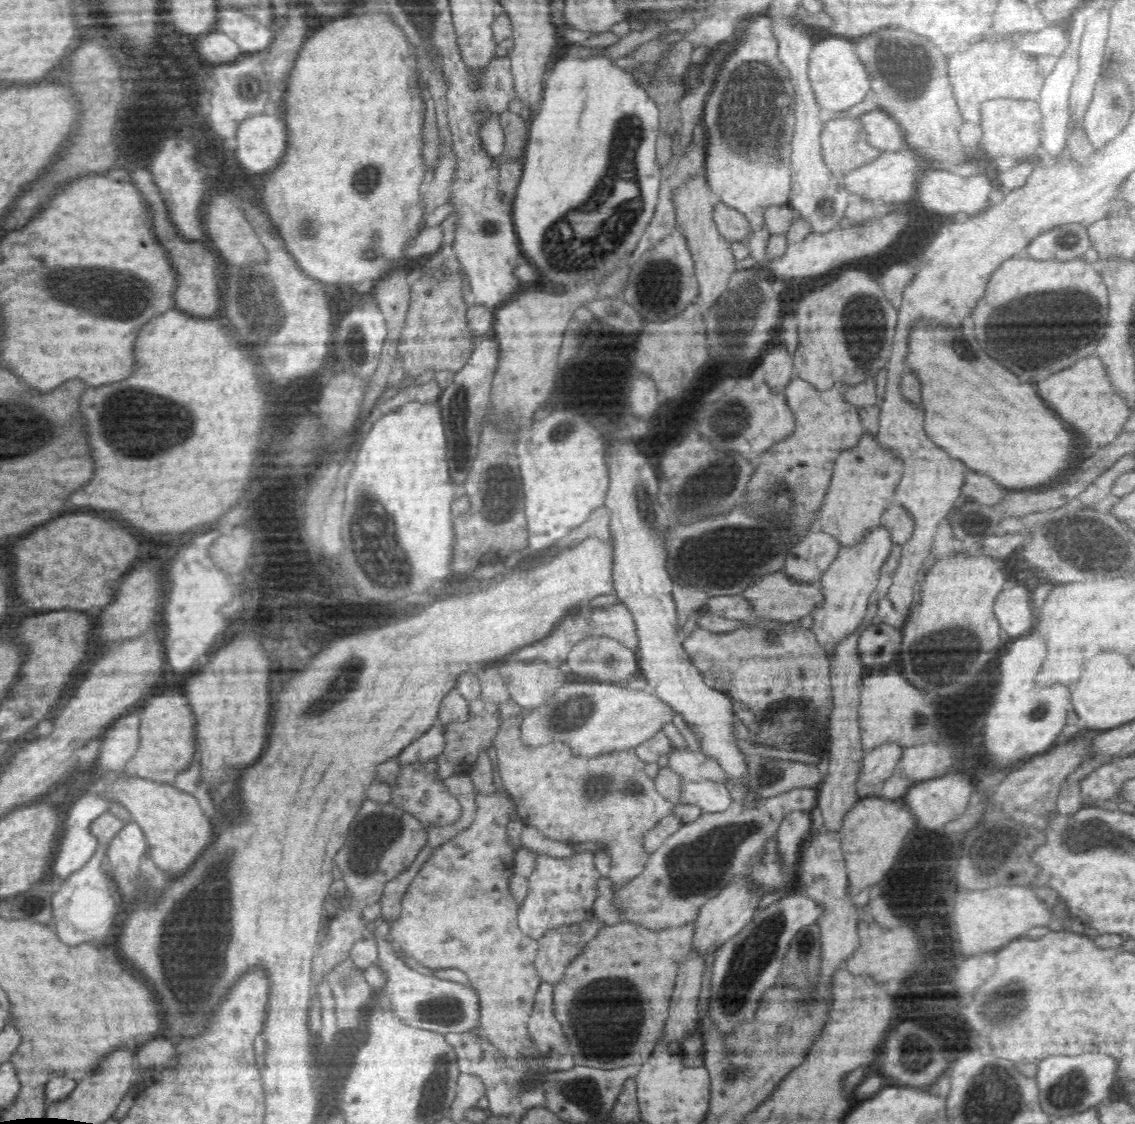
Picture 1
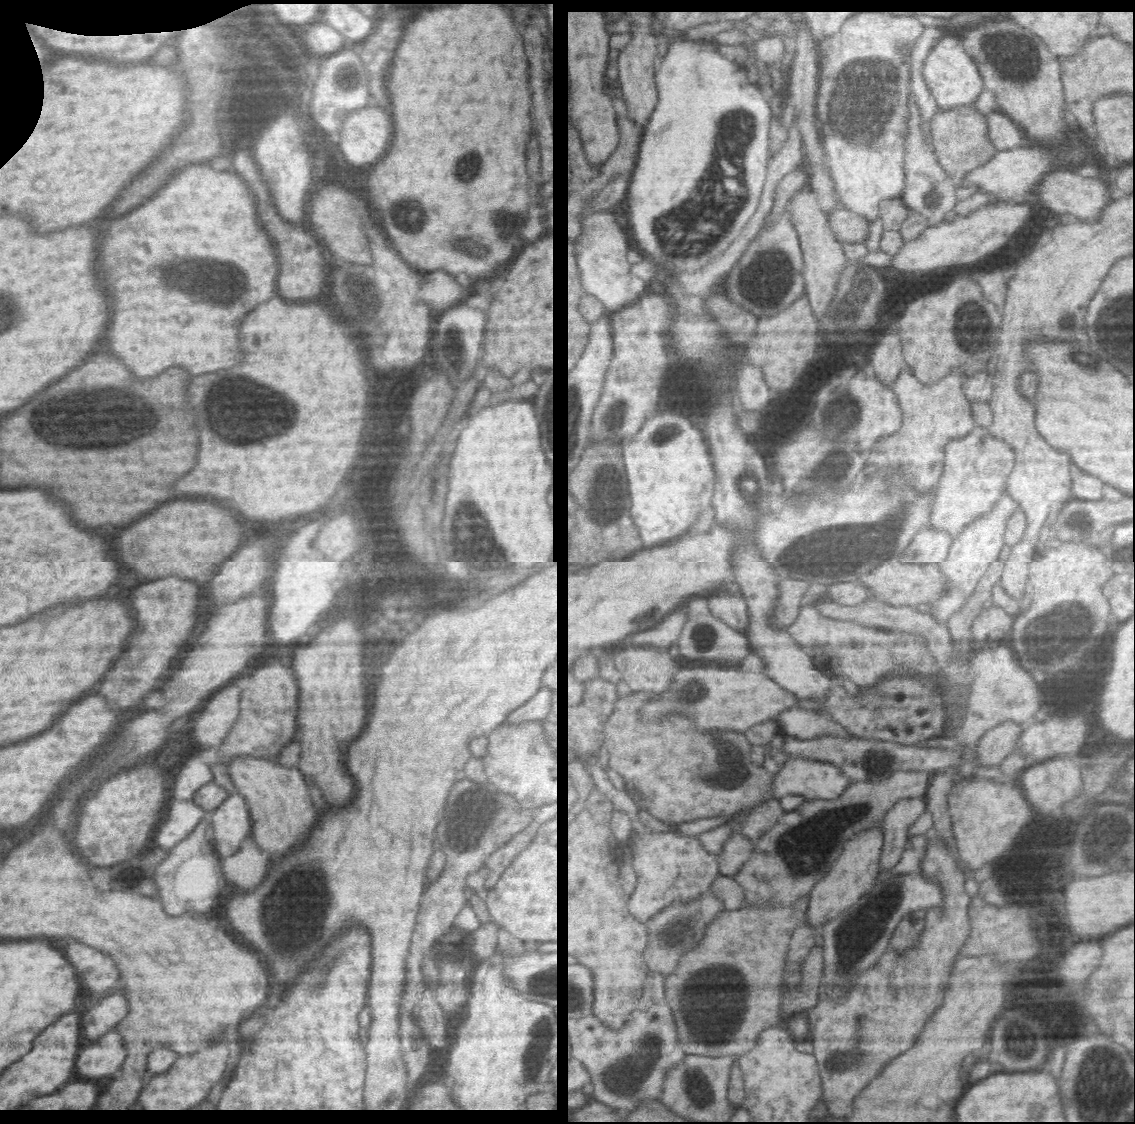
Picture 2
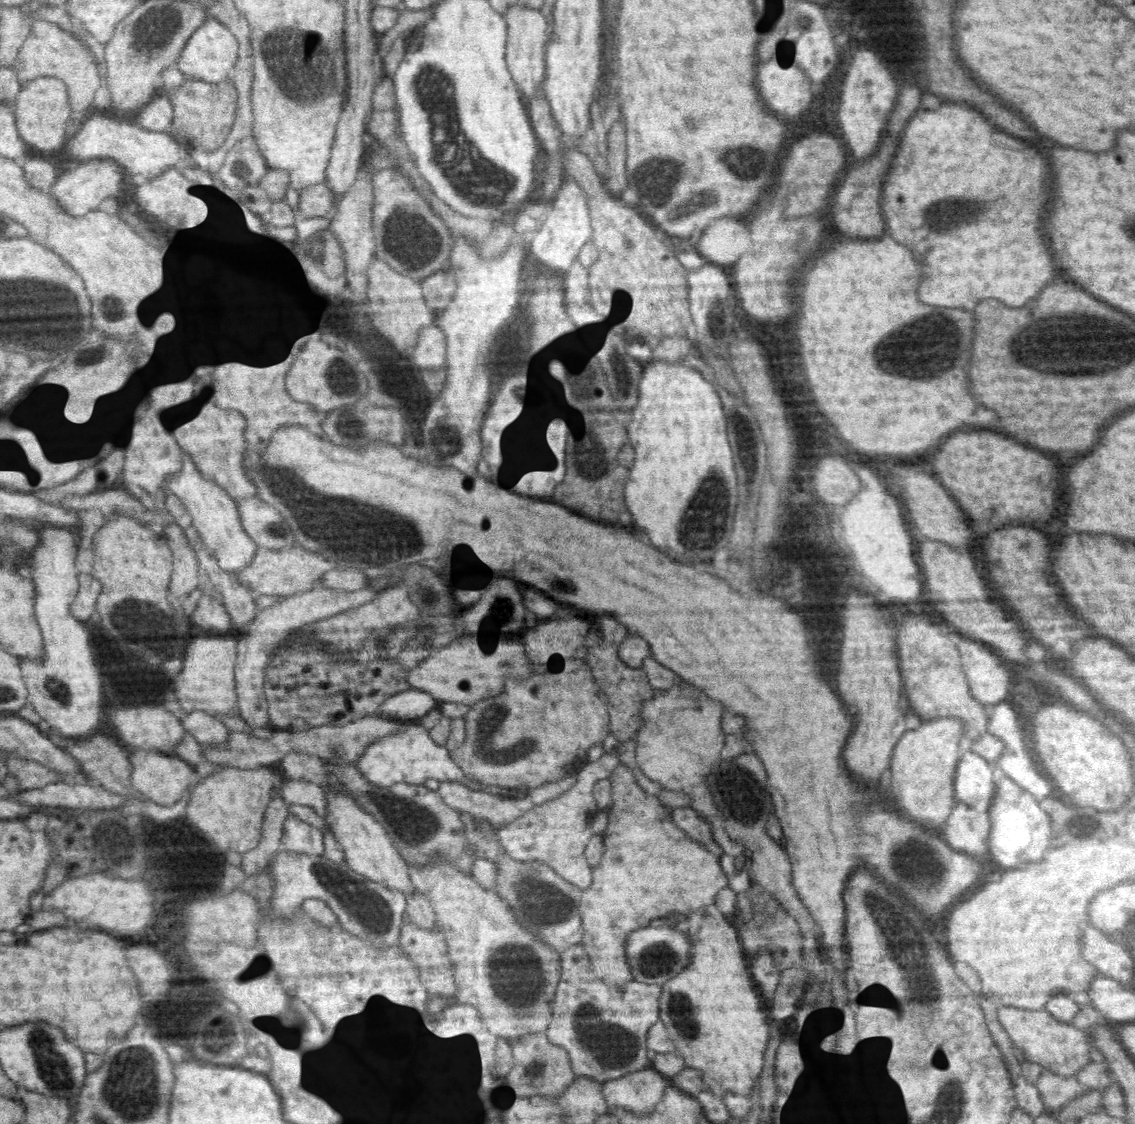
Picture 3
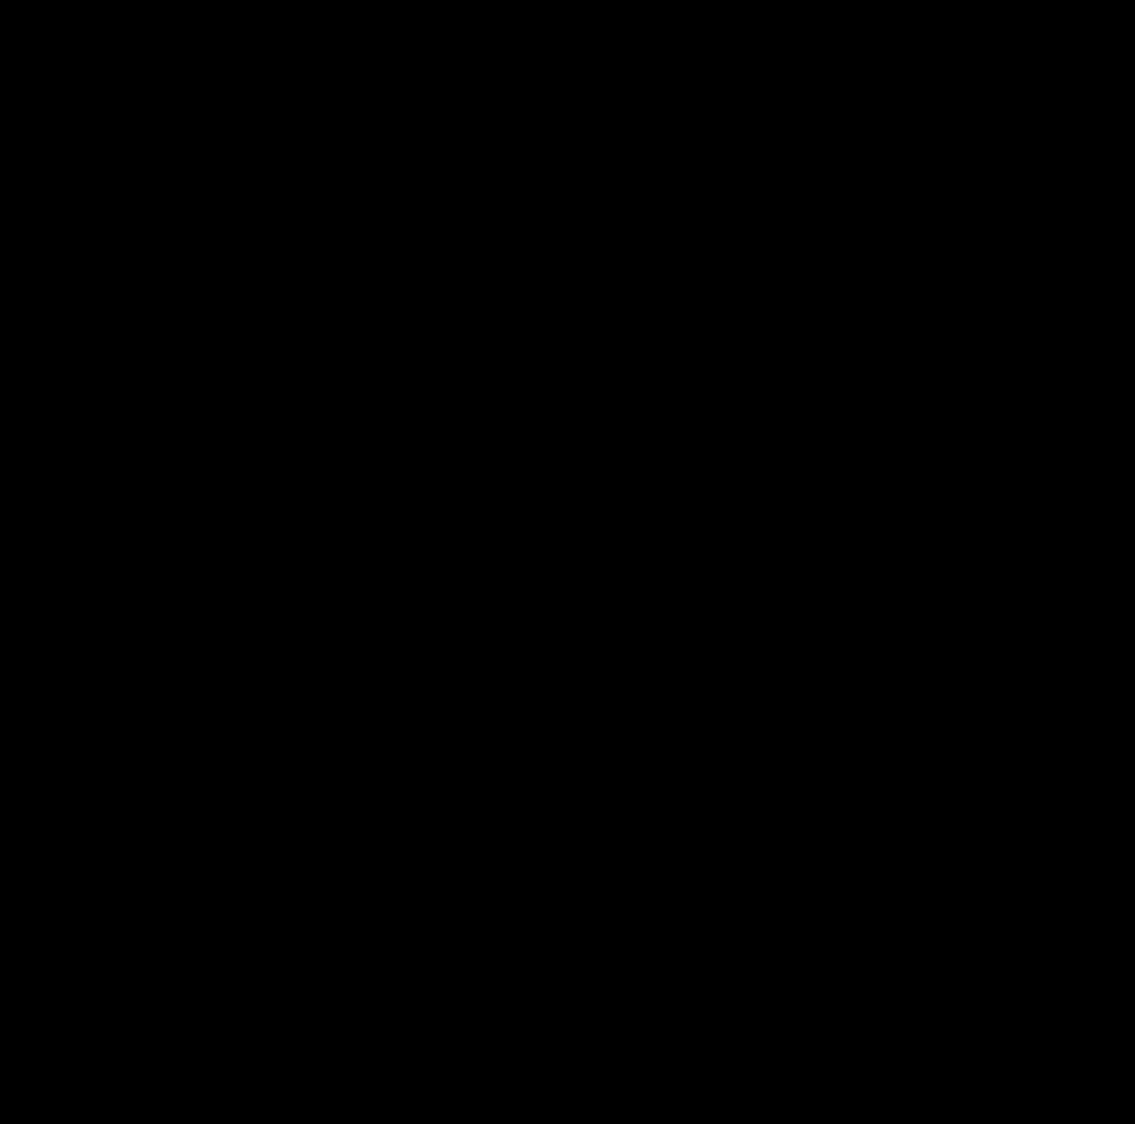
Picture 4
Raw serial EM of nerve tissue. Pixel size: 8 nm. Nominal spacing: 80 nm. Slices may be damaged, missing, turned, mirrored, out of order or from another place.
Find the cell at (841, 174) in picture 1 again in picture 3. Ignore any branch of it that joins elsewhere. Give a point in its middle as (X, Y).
(202, 114)

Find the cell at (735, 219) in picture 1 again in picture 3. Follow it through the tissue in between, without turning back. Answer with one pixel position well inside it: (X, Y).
(314, 201)

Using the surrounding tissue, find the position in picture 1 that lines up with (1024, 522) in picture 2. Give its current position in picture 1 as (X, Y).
(916, 521)

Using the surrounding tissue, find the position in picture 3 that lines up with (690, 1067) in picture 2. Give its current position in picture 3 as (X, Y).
(545, 1039)

